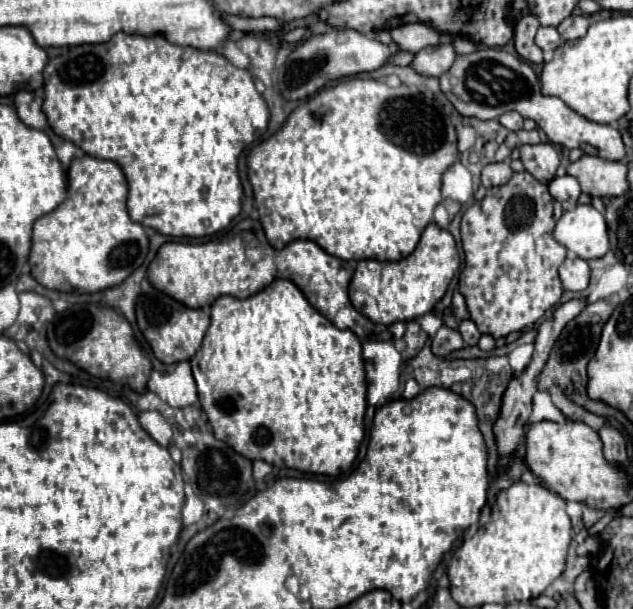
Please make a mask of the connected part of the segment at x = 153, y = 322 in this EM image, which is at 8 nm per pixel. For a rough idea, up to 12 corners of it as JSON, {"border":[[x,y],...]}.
{"border":[[157,289],[139,295],[135,315],[155,357],[189,361],[209,327]]}

